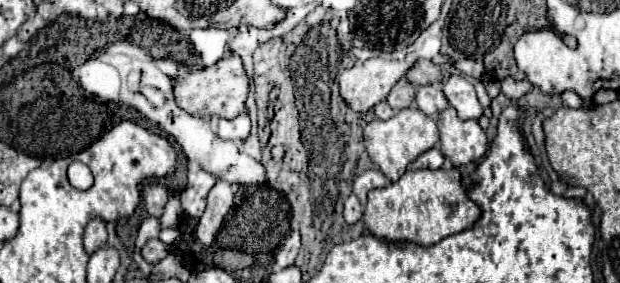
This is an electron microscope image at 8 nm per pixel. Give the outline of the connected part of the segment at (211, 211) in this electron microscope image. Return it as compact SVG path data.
M218 179L206 197L208 205L200 217L198 227L196 227L196 237L200 243L212 245L216 231L220 229L226 213L232 207L232 197L234 197L234 193L232 193L230 183L226 183L224 179Z

